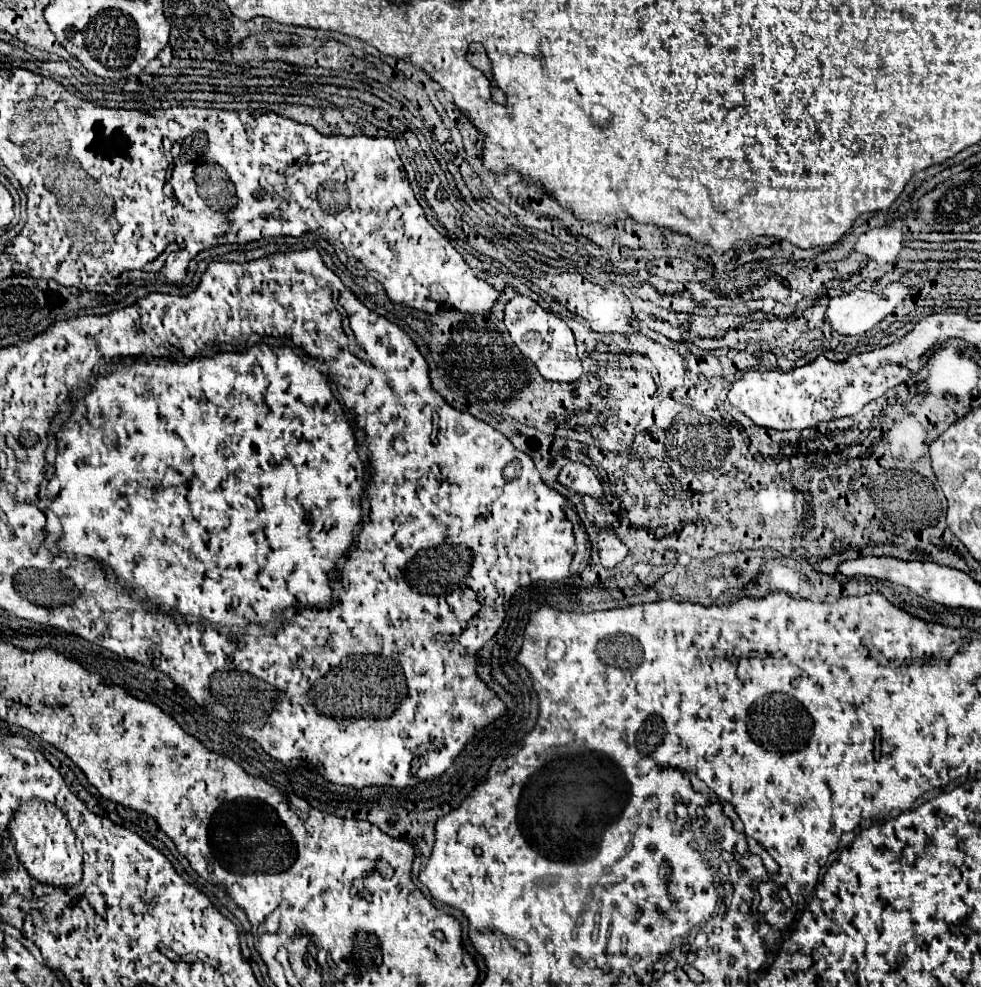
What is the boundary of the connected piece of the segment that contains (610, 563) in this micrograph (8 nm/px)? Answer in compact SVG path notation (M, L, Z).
M604 525L598 533L598 555L606 569L616 567L628 555L628 547L618 539L610 525Z

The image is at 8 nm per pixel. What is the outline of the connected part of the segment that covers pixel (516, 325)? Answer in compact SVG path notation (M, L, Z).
M516 295L514 299L510 299L504 307L504 325L514 345L520 349L520 353L524 353L524 357L534 363L544 379L570 383L582 375L582 363L576 355L576 343L570 327L554 313L544 311L534 299L524 295Z

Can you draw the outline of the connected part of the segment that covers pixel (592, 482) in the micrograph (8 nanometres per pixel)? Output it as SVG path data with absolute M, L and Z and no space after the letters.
M568 463L562 467L558 475L558 483L568 487L578 495L590 495L594 499L604 497L604 489L596 477L596 473L582 463Z

